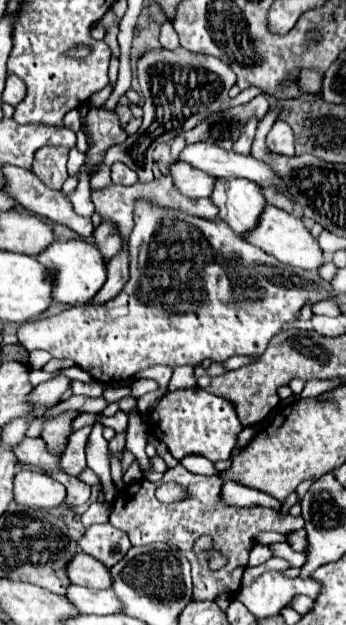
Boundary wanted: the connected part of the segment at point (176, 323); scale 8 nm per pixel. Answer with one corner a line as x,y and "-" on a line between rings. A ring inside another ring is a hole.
138,202
136,206
136,214
134,214
134,230
130,234
130,278
128,278
128,252
118,252
108,264
108,278
106,284
100,288
100,292
88,302
88,306
74,306
68,308
52,318
44,318
44,320
34,320
34,322
26,322
18,328
18,342
30,352
36,348
42,348
46,352
50,352
54,358
70,358
74,360
76,366
80,366
82,370
86,370
94,380
102,382
102,384
114,384
120,380
128,380
132,378
136,372
150,368
150,366
168,366
168,368
176,368
176,366
184,366
184,364
196,364
202,362
204,358
212,358
214,362
222,362
234,354
244,354
244,356
260,356
268,342
272,340
274,334
278,334
284,328
292,328
300,316
300,310
306,302
320,302
330,294
330,284
324,282
316,270
302,270
302,268
294,268
294,266
286,266
282,262
278,262
274,256
268,256
266,252
262,252
260,248
248,244
246,240
242,240
238,234
234,234
230,230
230,226
226,226
226,222
210,222
204,218
196,218
190,214
182,214
182,212
160,212
160,214
172,214
174,218
156,218
150,224
150,204
146,202

